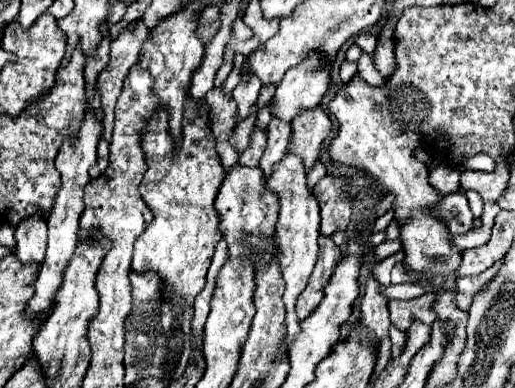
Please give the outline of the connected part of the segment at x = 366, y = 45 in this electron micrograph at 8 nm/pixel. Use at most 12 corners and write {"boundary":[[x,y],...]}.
{"boundary":[[371,33],[357,37],[357,45],[361,51],[373,57],[377,47],[377,37]]}

